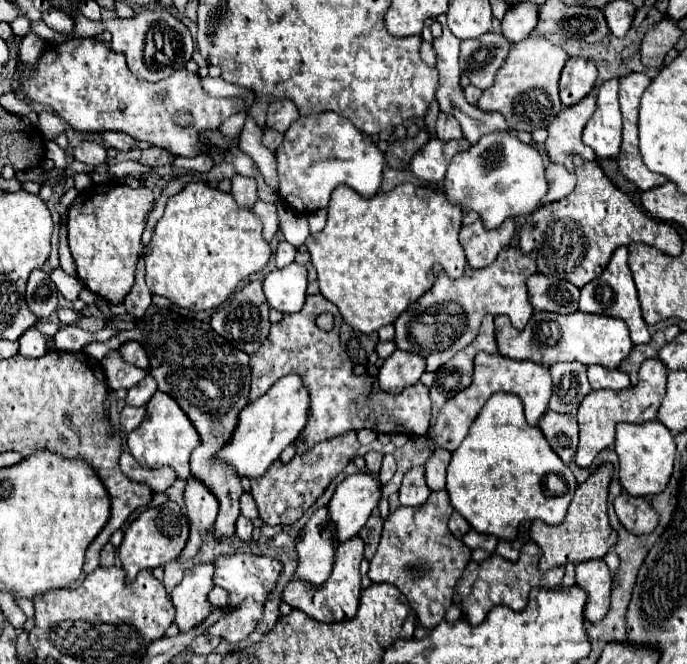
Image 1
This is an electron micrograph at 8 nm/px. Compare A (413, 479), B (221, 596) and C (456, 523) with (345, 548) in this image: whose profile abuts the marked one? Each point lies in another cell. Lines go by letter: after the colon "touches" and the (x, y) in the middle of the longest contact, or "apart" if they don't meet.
A: apart
B: apart
C: apart

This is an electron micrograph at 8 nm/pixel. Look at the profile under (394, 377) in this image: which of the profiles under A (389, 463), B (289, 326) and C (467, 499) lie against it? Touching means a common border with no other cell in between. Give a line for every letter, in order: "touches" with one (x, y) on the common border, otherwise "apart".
A: apart
B: touches (391, 393)
C: apart

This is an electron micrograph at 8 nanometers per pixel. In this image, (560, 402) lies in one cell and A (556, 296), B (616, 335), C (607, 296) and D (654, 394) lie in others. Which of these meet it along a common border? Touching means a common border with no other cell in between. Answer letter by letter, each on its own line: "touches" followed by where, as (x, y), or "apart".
A: apart
B: touches (569, 361)
C: apart
D: touches (582, 400)

